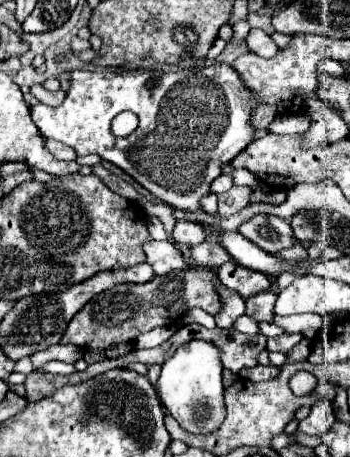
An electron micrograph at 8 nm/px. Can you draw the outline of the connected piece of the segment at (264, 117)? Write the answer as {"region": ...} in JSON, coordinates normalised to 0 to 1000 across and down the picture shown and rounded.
{"region":[[[737,230],[731,239],[726,239],[726,247],[720,247],[720,278],[731,278],[731,282],[760,282],[771,269],[777,269],[777,260],[789,256],[789,234],[771,234],[771,230]]]}

